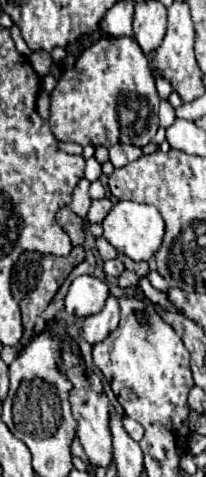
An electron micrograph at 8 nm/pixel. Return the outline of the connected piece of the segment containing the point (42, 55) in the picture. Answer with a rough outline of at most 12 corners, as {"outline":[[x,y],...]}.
{"outline":[[46,50],[30,54],[32,68],[44,78],[52,58]]}

